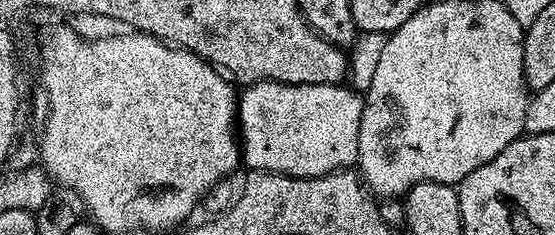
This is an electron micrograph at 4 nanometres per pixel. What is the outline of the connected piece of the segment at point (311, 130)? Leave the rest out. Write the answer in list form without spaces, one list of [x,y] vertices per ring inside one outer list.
[[[260,80],[257,84],[250,84],[239,96],[239,148],[243,153],[243,160],[250,165],[250,169],[259,172],[278,172],[284,176],[326,176],[332,172],[349,170],[357,164],[359,154],[359,122],[363,118],[365,109],[364,99],[349,86],[336,84],[280,84],[274,80]]]

